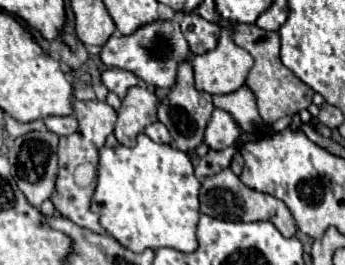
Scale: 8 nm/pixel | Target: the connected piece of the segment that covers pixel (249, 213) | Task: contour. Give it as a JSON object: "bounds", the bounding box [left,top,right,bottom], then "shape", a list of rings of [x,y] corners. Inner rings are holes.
{"bounds":[200,168,296,238],"shape":[[[230,168],[222,170],[216,176],[204,178],[204,182],[200,186],[200,212],[208,214],[212,218],[218,218],[218,220],[242,220],[242,222],[268,220],[278,228],[278,232],[284,238],[296,236],[296,222],[294,222],[290,210],[286,208],[286,204],[270,194],[262,194],[252,188],[246,188]]]}

